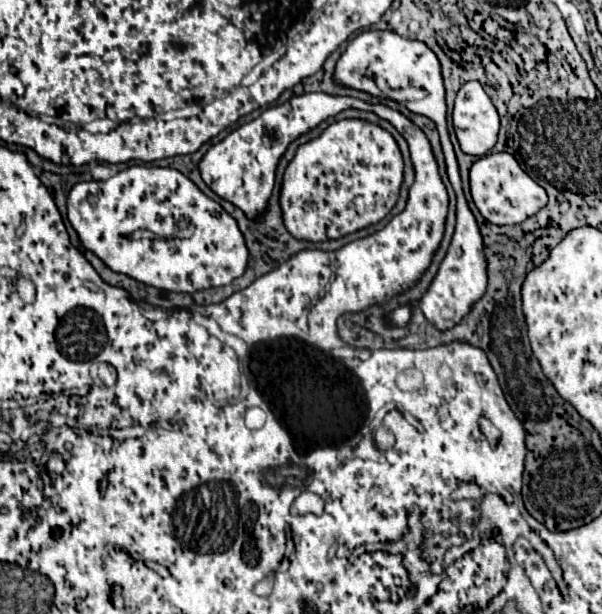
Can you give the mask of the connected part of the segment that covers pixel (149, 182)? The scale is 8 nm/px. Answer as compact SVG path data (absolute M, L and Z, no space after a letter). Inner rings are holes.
M134 165L106 182L78 182L68 194L68 220L78 232L82 246L94 252L110 270L158 290L192 294L214 286L226 286L246 270L248 250L236 220L226 214L218 202L208 198L188 176L174 168ZM137 230L140 230L140 244L132 244L130 241Z

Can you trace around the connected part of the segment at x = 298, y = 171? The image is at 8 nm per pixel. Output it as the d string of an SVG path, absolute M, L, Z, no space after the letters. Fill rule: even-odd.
M340 120L328 126L316 140L298 148L294 160L286 168L280 204L284 210L284 224L292 236L300 240L320 242L326 238L342 238L360 228L380 222L396 204L402 186L402 154L396 140L382 128L364 120Z

